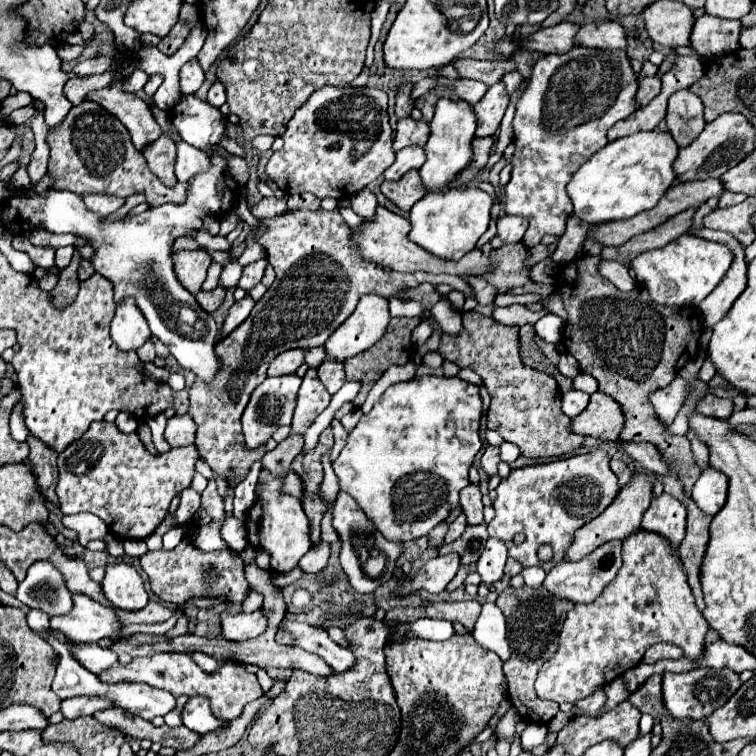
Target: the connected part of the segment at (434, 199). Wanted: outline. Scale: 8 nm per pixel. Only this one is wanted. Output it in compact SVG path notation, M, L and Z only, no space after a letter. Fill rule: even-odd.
M457 187L443 189L443 193L427 193L427 197L417 201L409 213L409 221L413 225L409 239L441 259L457 261L473 251L479 237L487 231L491 207L493 197L477 187Z

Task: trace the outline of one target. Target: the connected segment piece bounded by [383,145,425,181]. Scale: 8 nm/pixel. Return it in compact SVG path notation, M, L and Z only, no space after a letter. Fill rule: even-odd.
M415 145L415 147L401 149L397 153L395 163L383 173L383 177L385 177L385 181L401 179L409 169L419 169L423 163L425 163L425 151L423 151L423 147Z

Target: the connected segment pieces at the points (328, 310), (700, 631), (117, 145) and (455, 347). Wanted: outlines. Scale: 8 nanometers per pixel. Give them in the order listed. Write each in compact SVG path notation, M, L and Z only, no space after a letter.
M297 209L297 211L285 211L277 217L261 219L261 221L265 223L267 231L257 241L265 247L267 261L273 265L277 279L267 289L267 293L255 303L251 315L231 335L221 339L219 345L215 347L215 351L219 353L219 359L223 361L223 369L219 369L219 373L211 381L195 379L193 385L189 387L189 395L191 395L189 415L197 423L195 447L199 449L199 457L203 457L203 461L207 461L207 465L213 469L213 473L221 475L233 487L237 483L241 483L247 477L251 465L267 453L265 444L257 449L245 447L243 433L241 433L241 413L243 413L253 389L267 377L269 363L279 353L283 353L287 349L295 349L295 347L301 347L301 349L321 347L327 341L327 337L353 313L359 299L369 293L375 293L385 299L393 299L401 291L419 287L421 283L433 283L433 285L451 285L453 289L461 291L466 297L475 296L473 288L463 278L457 276L431 275L431 273L423 273L423 271L417 271L417 273L395 273L393 271L391 275L387 275L381 265L367 261L359 253L359 249L355 249L351 245L351 231L349 231L347 223L343 221L343 217L339 215L339 209L333 209L333 211Z
M637 531L623 541L623 565L617 577L607 585L607 589L603 589L603 593L591 605L575 605L567 613L559 635L557 653L539 669L535 681L537 695L541 699L551 699L557 703L575 703L605 687L613 679L621 677L627 669L635 667L643 659L645 651L659 641L675 643L685 651L685 657L697 659L703 653L703 639L707 629L709 625L695 605L695 597L687 585L681 561L677 555L671 553L669 541L665 541L657 533Z
M93 101L75 105L63 119L63 125L49 131L47 145L51 151L49 175L53 179L53 189L67 189L77 195L105 193L117 197L129 197L143 191L151 207L159 207L163 203L181 203L185 199L187 183L177 183L175 189L165 187L149 171L145 157L133 147L127 127Z
M469 311L463 313L463 329L457 335L449 335L449 333L441 333L441 343L439 343L439 353L445 361L451 361L459 367L469 367L473 369L477 375L481 375L489 395L491 395L491 407L487 413L487 429L495 429L499 431L499 435L517 445L521 449L523 457L561 457L577 447L581 447L581 443L585 441L583 435L575 435L571 433L571 419L567 415L563 415L561 411L561 393L557 389L557 381L551 375L539 373L531 367L525 367L521 363L519 357L519 327L507 327L497 323L493 317L483 317L477 311Z

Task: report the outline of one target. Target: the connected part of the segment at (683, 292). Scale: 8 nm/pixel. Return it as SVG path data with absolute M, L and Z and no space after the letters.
M689 233L671 241L669 245L645 251L631 259L629 269L635 271L637 281L645 283L649 295L661 305L699 305L723 279L733 263L733 251L725 243L713 243Z

